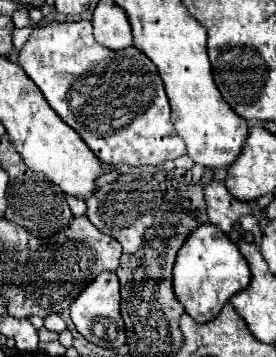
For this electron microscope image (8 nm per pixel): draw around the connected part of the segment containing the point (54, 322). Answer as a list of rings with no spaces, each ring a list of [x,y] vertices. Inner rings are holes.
[[[50,313],[50,315],[44,319],[44,327],[46,327],[46,329],[52,329],[52,331],[56,331],[56,333],[60,333],[62,329],[66,329],[66,323],[64,323],[64,319],[62,319],[60,315]]]

